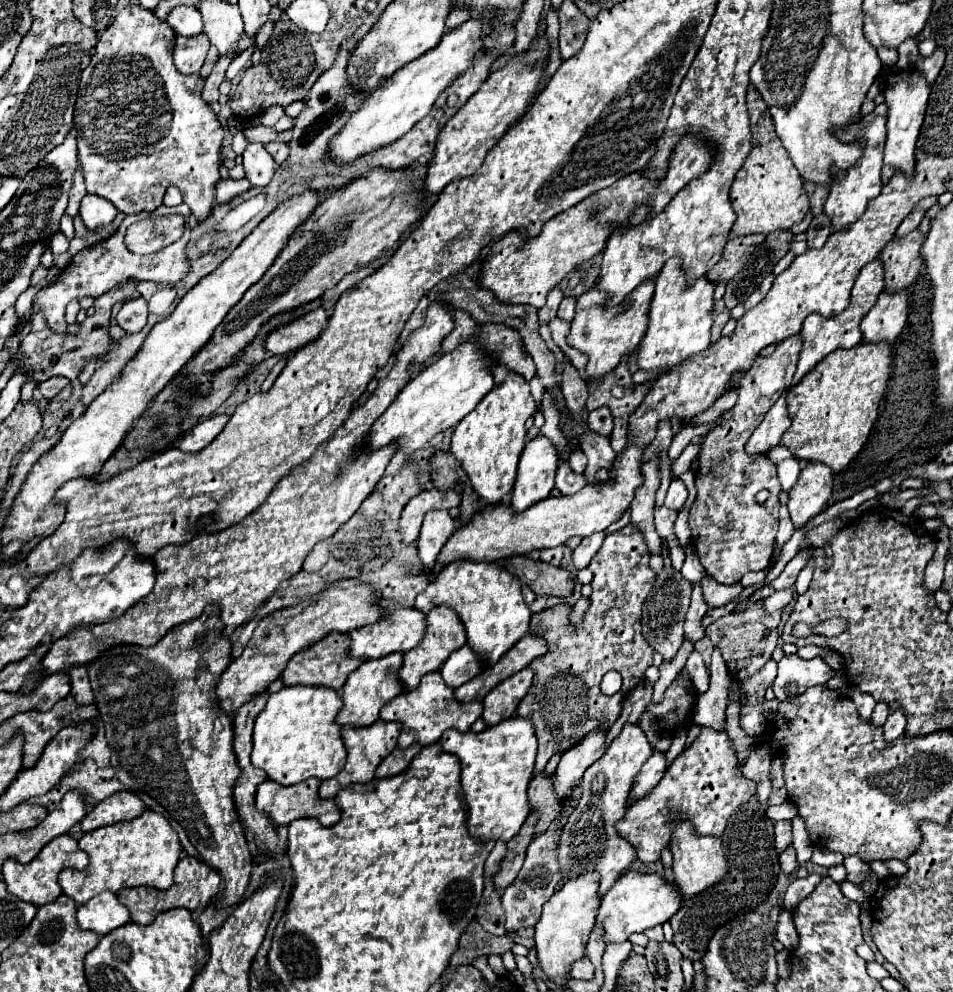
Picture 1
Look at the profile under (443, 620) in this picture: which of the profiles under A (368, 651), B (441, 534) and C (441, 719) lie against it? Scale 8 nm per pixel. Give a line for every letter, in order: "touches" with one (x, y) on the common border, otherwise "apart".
A: touches (423, 634)
B: apart
C: touches (420, 680)

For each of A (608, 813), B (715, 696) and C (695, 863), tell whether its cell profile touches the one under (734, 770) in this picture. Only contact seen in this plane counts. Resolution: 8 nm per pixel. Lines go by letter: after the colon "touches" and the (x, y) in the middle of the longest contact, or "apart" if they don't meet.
A: touches (622, 836)
B: touches (711, 727)
C: touches (693, 830)

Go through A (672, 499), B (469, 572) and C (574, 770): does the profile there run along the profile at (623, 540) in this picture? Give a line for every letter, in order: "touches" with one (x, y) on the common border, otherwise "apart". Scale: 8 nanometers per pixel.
A: apart
B: touches (529, 622)
C: touches (583, 738)

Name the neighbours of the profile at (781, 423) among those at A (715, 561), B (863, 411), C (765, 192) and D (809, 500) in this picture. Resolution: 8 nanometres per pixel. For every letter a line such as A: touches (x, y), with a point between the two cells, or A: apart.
A: touches (757, 426)
B: touches (790, 417)
C: apart
D: apart

